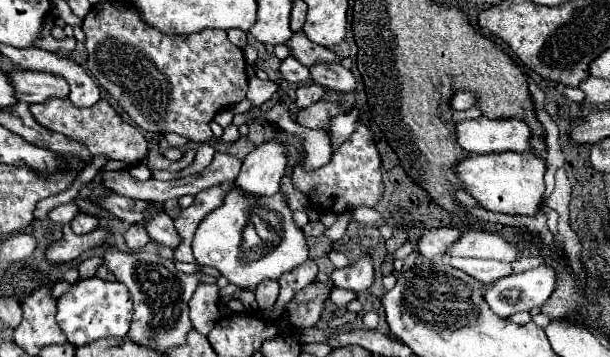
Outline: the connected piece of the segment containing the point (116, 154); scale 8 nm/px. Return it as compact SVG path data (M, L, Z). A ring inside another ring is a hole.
M53 96L53 100L45 100L41 104L31 104L31 112L33 112L33 118L43 128L51 128L55 132L61 132L69 140L77 140L79 144L85 144L85 148L89 148L91 156L101 154L109 160L119 160L125 164L139 164L147 156L149 142L143 136L141 128L125 122L121 118L121 114L107 100L99 100L97 104L93 104L89 108L77 108L71 104L69 98Z

